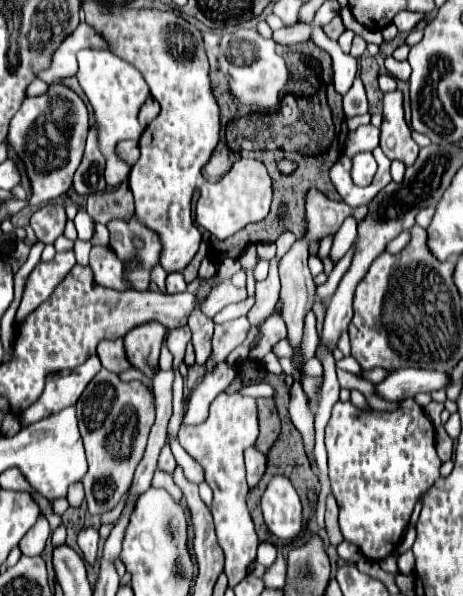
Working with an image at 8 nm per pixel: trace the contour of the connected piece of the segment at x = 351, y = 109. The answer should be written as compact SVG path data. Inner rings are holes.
M359 77L355 79L355 83L349 89L349 93L343 97L343 109L345 109L347 119L355 117L355 115L365 115L369 111L367 93L363 91L363 81Z

